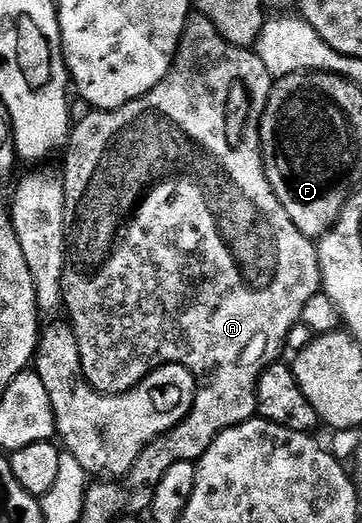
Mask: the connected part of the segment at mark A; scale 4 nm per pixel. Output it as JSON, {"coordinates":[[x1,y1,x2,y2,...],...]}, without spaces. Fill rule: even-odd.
{"coordinates":[[197,17,192,20,191,25,186,26,185,34,181,37,181,43,177,46,177,55,173,59,171,69,177,71,169,71,160,81,159,85,155,85,155,89,151,89,146,95,141,95,135,101,131,101,127,105,123,105,118,111,98,111,90,110,89,116,82,121,81,124,72,128,71,134,67,139,65,151,65,172,63,178,65,181,65,234,67,236,67,246,65,249,65,273,63,276,63,304,69,310,67,316,68,322,71,324,75,337,77,338,76,352,81,357,81,373,85,376,85,380,89,382,89,386,101,392,102,395,120,395,122,391,130,391,131,388,138,383,140,379,150,378,153,370,156,367,161,367,165,363,182,363,185,368,191,373,197,371,195,378,205,375,205,383,209,383,209,387,213,387,213,399,209,403,213,403,213,407,219,405,219,409,207,409,205,399,201,399,201,405,197,407,197,413,191,417,187,417,172,430,165,435,156,439,154,443,149,443,148,446,142,448,136,457,136,461,127,473,125,481,127,481,133,494,139,496,139,501,143,507,148,506,153,497,153,490,164,476,164,473,173,465,179,462,196,462,205,455,207,449,213,444,214,437,220,431,225,431,229,427,235,427,247,420,254,418,257,412,257,381,261,378,261,372,272,363,278,362,282,358,281,350,284,352,287,347,287,340,291,329,296,323,301,322,301,314,303,313,303,305,307,305,307,301,311,301,311,297,315,297,322,290,321,285,321,266,319,265,319,257,317,256,317,243,314,240,308,239,298,227,291,221,291,217,287,217,285,206,279,201,279,197,275,197,275,193,271,189,269,179,265,175,265,161,261,157,261,124,259,119,259,99,257,103,257,91,253,87,249,87,249,79,266,79,270,78,267,65,263,65,263,61,257,56,256,50,247,47,236,47,233,43,228,43,223,36,218,35,213,29,212,23,204,18]]}

